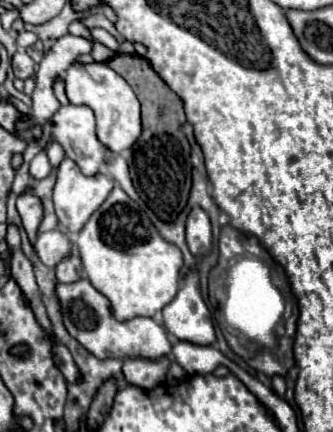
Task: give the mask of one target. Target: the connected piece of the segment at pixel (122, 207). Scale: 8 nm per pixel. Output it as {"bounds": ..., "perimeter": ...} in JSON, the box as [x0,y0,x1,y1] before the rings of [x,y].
{"bounds":[75,187,183,321],"perimeter":[[[115,187],[105,203],[91,215],[89,223],[81,229],[75,247],[85,277],[111,301],[117,321],[153,317],[171,303],[179,291],[179,271],[183,267],[179,247],[159,235],[157,227],[139,211],[139,205],[127,197],[121,187]]]}

